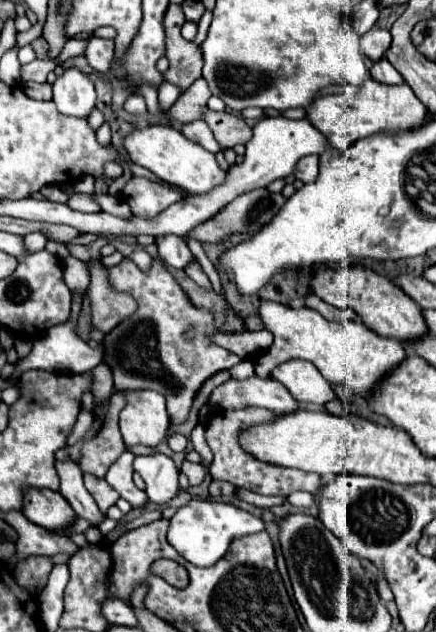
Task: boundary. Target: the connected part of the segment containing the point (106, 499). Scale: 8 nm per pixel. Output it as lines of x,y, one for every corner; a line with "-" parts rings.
84,475
84,485
86,485
86,489
90,491
90,495
94,497
94,501
96,501
96,505
100,507
102,515
106,515
108,507
112,507
112,505
120,499
118,491
116,491
116,489
112,489
104,479

